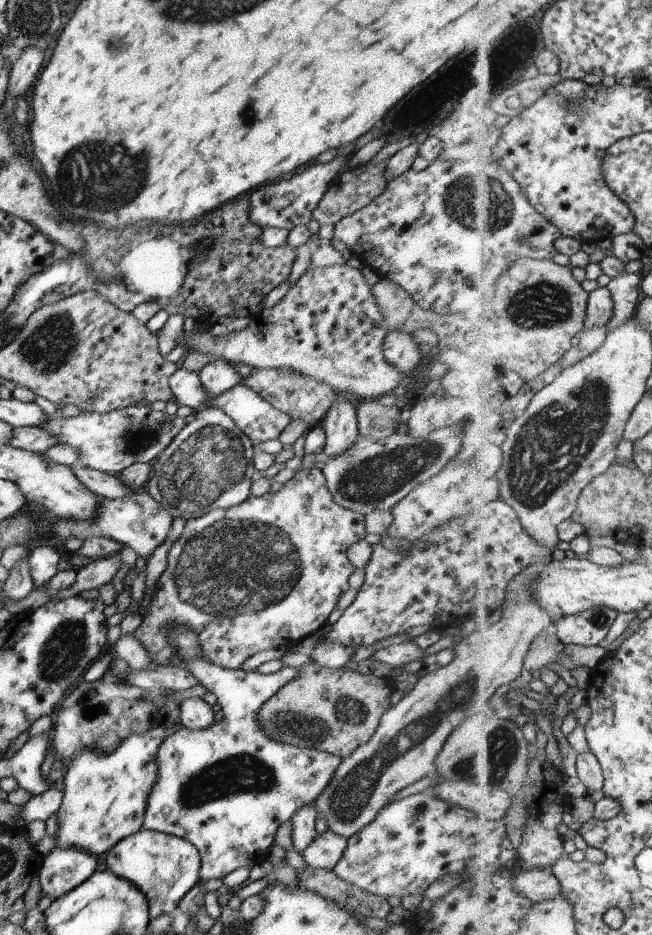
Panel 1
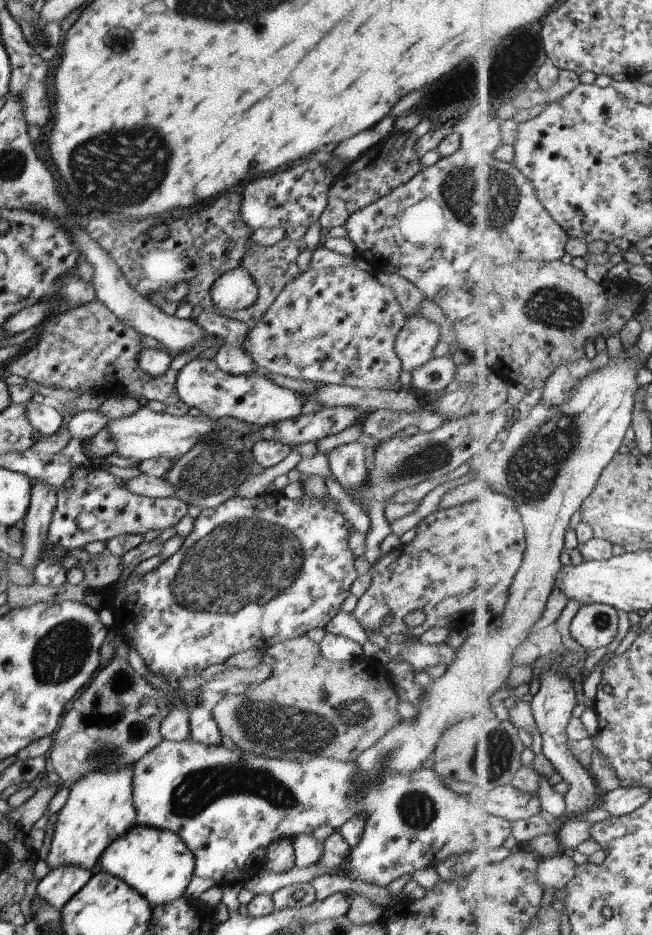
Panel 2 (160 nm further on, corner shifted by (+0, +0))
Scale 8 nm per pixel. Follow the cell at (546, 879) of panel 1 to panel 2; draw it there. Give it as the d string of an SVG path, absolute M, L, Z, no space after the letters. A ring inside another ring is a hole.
M565 851L541 860L540 868L537 870L537 880L545 891L553 889L555 892L560 888L567 888L577 878L577 874L579 872L575 860L569 851Z

